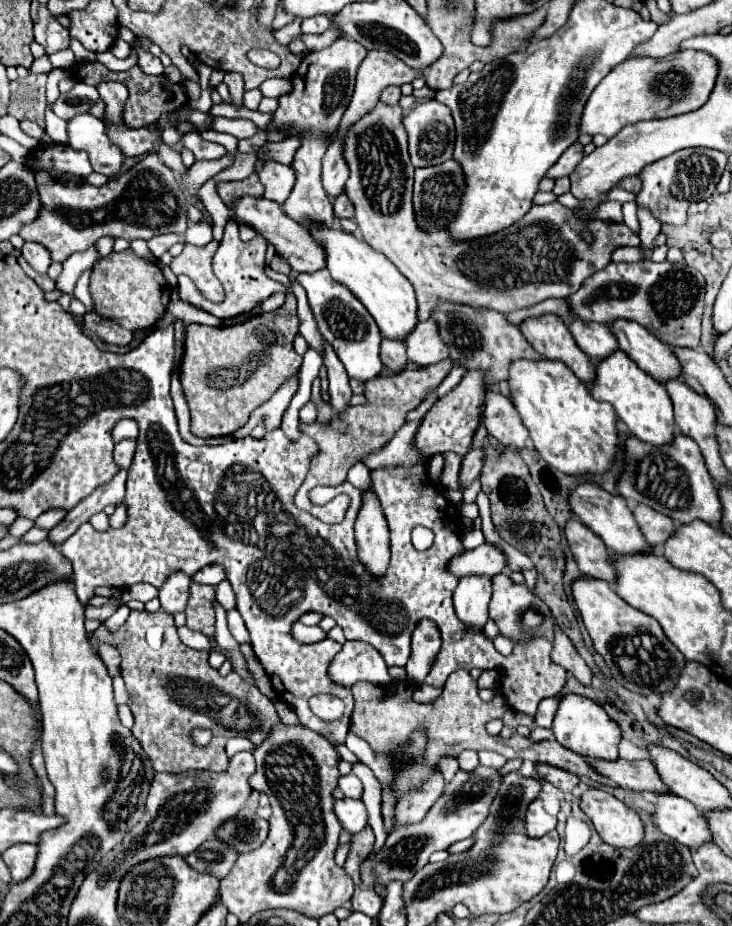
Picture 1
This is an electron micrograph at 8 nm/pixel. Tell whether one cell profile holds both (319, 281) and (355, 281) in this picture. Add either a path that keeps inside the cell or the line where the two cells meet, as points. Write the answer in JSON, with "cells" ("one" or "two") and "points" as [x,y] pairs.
{"cells":"two","points":[[326,269],[338,283],[347,286],[363,303],[363,306],[367,308],[369,314],[375,319],[384,339]]}

